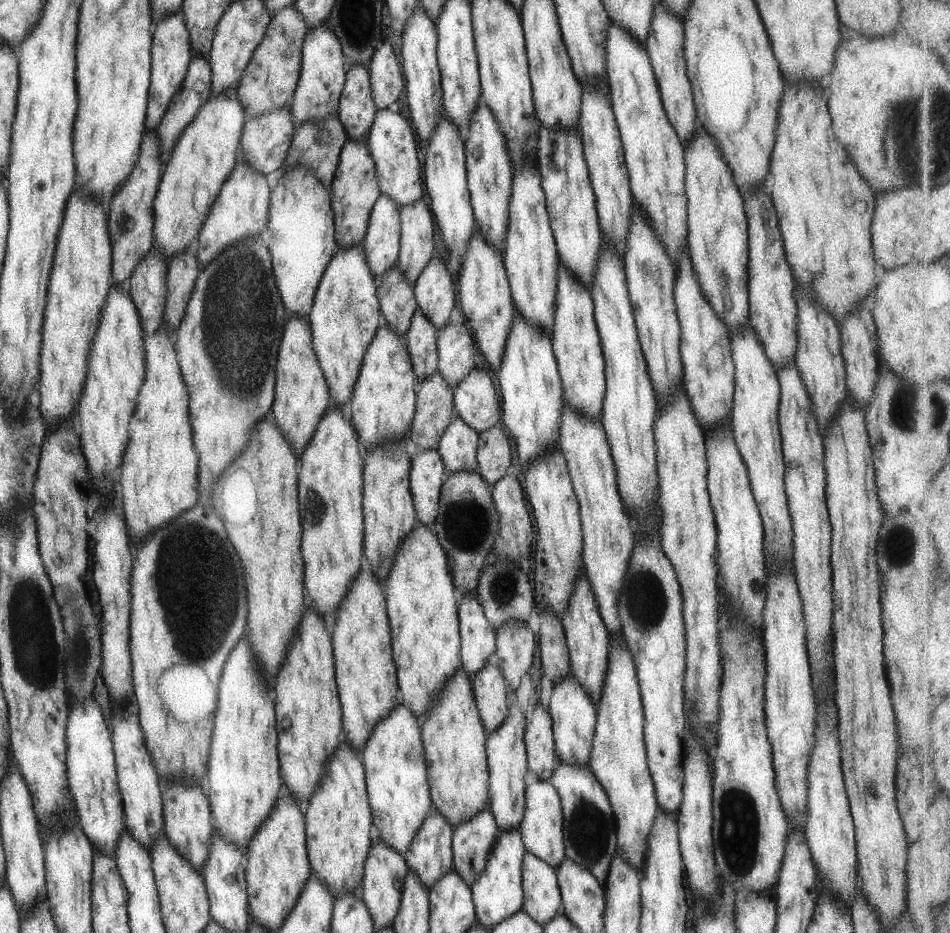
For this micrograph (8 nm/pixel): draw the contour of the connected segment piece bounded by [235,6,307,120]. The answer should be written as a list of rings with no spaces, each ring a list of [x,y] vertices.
[[[285,6],[270,16],[265,34],[251,53],[251,58],[243,70],[243,76],[235,88],[238,101],[245,113],[245,120],[251,120],[253,116],[289,104],[298,81],[302,40],[306,30],[305,20],[293,6]]]

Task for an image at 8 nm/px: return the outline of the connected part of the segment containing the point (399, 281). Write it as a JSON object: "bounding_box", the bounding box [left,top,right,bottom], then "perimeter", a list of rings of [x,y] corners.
{"bounding_box":[377,265,418,337],"perimeter":[[[397,265],[383,272],[377,283],[377,300],[380,314],[389,328],[403,337],[409,330],[413,312],[418,308],[412,284],[407,282]]]}

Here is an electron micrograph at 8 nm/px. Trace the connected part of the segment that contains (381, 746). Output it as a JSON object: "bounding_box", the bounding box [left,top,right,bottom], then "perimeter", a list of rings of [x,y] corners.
{"bounding_box":[359,702,433,855],"perimeter":[[[398,702],[397,707],[389,710],[389,714],[371,728],[359,755],[365,768],[363,772],[372,823],[381,842],[403,855],[433,808],[426,779],[420,718],[415,718]]]}

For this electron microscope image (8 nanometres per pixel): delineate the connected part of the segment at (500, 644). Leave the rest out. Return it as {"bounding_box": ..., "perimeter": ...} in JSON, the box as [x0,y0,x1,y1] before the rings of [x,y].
{"bounding_box":[492,620,535,694],"perimeter":[[[507,620],[494,631],[492,659],[501,670],[511,694],[517,689],[521,677],[531,666],[533,652],[535,652],[535,638],[526,622]]]}

